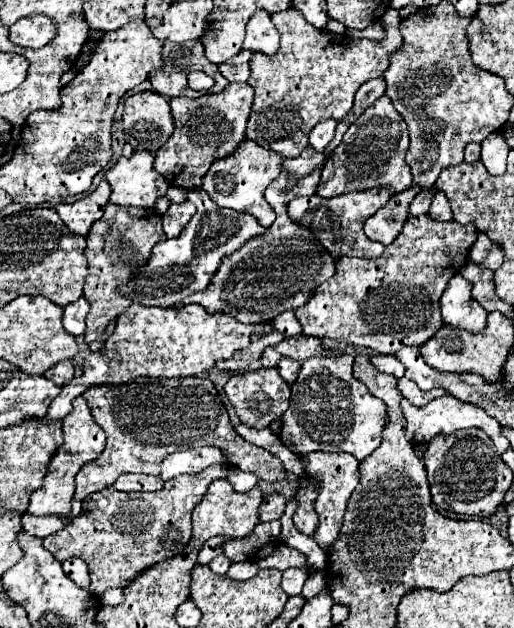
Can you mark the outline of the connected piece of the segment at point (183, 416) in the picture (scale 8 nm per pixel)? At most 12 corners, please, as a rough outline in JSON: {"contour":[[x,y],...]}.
{"contour":[[141,377],[83,397],[107,449],[75,499],[175,451],[277,483],[283,463],[241,439],[203,377]]}

